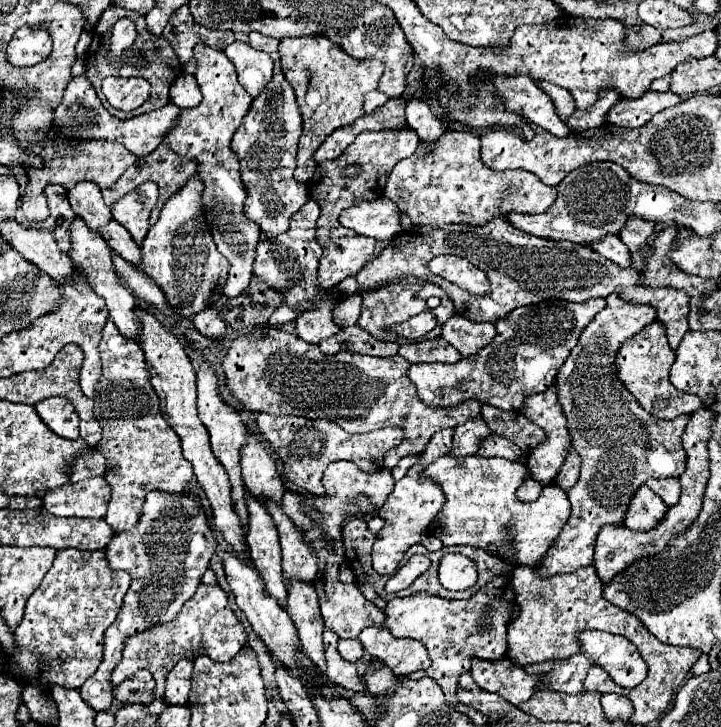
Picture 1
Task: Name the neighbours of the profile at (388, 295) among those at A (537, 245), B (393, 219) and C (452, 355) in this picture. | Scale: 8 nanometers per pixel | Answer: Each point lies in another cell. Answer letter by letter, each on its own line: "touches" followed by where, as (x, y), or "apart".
A: touches (402, 277)
B: apart
C: touches (432, 337)

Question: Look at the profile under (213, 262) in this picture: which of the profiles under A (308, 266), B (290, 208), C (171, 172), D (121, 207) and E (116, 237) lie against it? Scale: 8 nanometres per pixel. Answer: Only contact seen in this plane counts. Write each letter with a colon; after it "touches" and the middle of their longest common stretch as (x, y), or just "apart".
A: apart
B: apart
C: touches (170, 197)
D: touches (146, 235)
E: touches (140, 256)

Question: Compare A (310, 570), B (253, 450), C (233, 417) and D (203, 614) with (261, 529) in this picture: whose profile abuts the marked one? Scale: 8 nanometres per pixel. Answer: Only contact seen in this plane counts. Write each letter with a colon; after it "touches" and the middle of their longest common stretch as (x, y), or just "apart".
A: touches (278, 540)
B: touches (255, 497)
C: touches (248, 513)
D: apart

